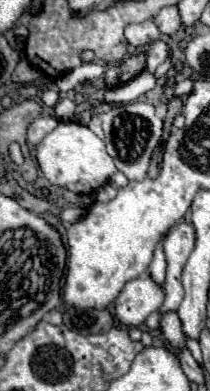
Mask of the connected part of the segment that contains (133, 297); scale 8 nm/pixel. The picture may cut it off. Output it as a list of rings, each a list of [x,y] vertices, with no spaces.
[[[150,276],[130,280],[114,302],[114,318],[122,326],[140,326],[144,320],[160,310],[164,290],[152,282]]]

